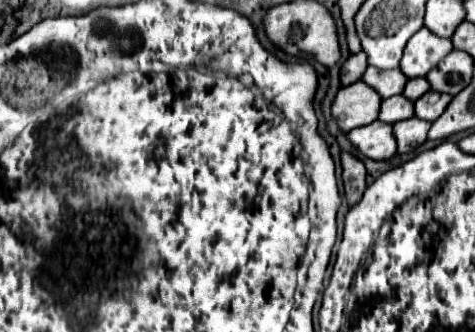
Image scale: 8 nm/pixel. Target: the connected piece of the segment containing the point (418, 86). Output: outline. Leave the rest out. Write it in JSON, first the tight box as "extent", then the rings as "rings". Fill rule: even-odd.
{"extent":[403,77,429,101],"rings":[[[417,77],[417,79],[409,79],[407,81],[407,87],[403,89],[403,95],[409,99],[409,101],[415,101],[419,99],[423,93],[429,91],[429,83],[423,79],[423,77]]]}

